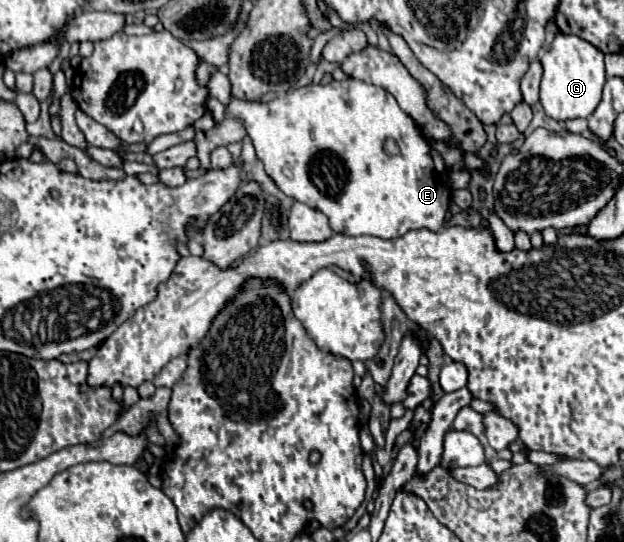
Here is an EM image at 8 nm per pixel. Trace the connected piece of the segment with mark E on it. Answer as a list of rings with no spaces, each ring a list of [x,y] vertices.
[[[346,78],[342,82],[332,80],[330,84],[308,84],[302,88],[296,88],[292,92],[288,92],[286,96],[274,98],[270,102],[248,102],[248,100],[238,100],[234,96],[230,96],[228,106],[224,106],[226,116],[232,118],[240,118],[248,130],[248,136],[252,138],[252,144],[256,148],[256,156],[262,160],[266,174],[274,180],[274,184],[290,198],[308,204],[314,210],[320,210],[328,216],[330,220],[330,228],[334,232],[340,234],[348,234],[348,236],[362,236],[362,234],[370,234],[370,236],[378,236],[378,238],[400,238],[410,230],[418,230],[418,228],[428,228],[432,232],[442,230],[444,224],[444,216],[448,212],[448,198],[450,198],[450,188],[448,188],[448,172],[444,166],[442,156],[428,144],[428,140],[418,132],[416,124],[412,122],[412,118],[408,118],[408,114],[404,114],[396,102],[396,98],[384,90],[378,88],[374,84],[366,84],[354,78]]]

